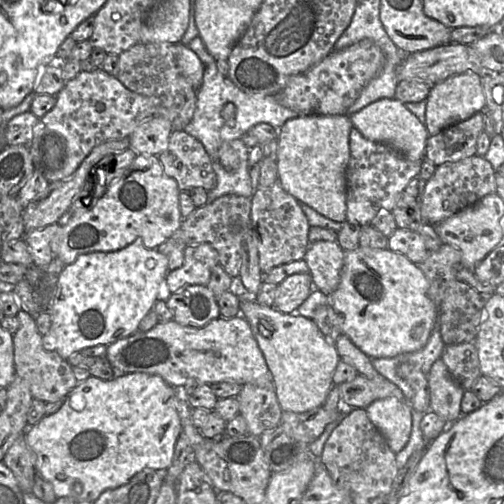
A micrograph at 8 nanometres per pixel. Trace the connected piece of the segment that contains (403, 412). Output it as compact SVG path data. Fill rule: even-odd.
M387 397L372 402L366 413L397 454L408 443L412 430L412 407L405 400Z

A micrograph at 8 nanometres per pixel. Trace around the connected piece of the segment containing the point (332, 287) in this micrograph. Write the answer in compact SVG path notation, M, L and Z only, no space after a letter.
M317 241L309 245L304 261L316 289L330 296L338 287L345 252L338 242Z

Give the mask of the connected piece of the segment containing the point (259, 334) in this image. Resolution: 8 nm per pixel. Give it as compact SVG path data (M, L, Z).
M240 301L240 315L251 326L253 335L264 355L267 366L274 379L274 389L283 411L304 413L324 404L331 387L334 371L340 361L336 345L330 344L316 323L304 316L285 314L276 308L260 305L255 301Z

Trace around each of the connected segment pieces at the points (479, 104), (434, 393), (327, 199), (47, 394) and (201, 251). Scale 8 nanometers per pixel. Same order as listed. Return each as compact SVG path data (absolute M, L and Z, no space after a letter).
M474 72L455 75L432 86L427 98L425 127L429 136L485 110L481 76Z
M436 360L428 374L430 410L447 421L461 415L461 401L465 390L452 377L445 363Z
M306 115L289 119L278 137L278 182L299 203L306 204L335 222L346 221L346 171L350 159L349 136L353 128L348 115Z
M20 310L17 315L19 328L13 334L14 364L16 375L28 382L34 399L45 403L66 398L69 392L78 384L72 366L57 352L47 351L42 345L42 337L36 326L36 318Z
M210 244L188 245L184 251L182 266L168 272L166 285L171 293L189 285L206 286L212 269L218 264L219 254Z

